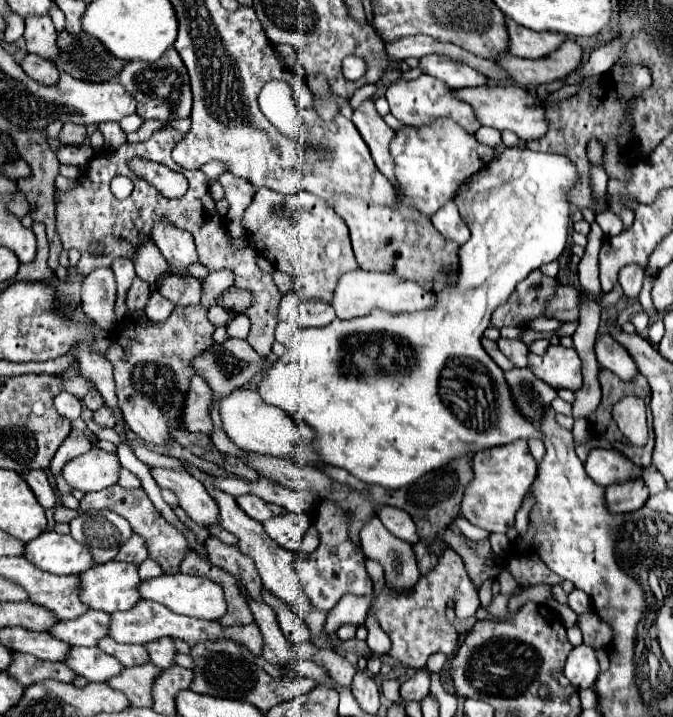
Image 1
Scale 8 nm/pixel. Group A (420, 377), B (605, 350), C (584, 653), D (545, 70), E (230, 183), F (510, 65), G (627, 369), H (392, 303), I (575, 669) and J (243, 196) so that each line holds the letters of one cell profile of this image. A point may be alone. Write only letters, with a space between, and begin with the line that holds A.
A
B G
C I
D F
E J
H

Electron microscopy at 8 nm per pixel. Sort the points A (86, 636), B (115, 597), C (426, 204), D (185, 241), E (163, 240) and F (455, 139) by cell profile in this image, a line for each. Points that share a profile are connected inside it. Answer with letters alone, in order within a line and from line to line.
A
B
C F
D E

